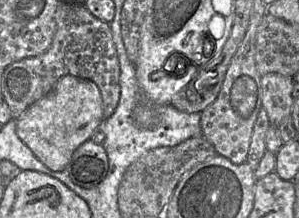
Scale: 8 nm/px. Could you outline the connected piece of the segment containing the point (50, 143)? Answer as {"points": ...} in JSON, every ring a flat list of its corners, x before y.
{"points":[[65,75,46,96,16,119,16,134,47,168,59,172,66,169,73,152,91,138,103,121,98,86,91,80]]}

